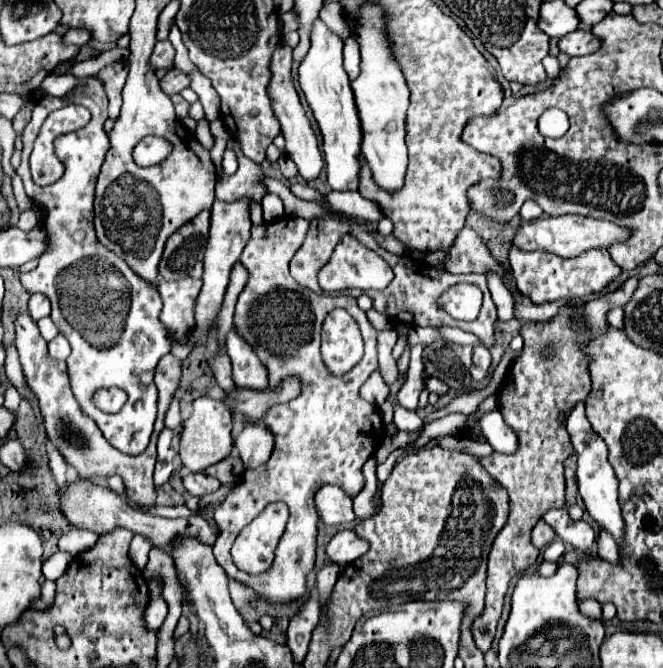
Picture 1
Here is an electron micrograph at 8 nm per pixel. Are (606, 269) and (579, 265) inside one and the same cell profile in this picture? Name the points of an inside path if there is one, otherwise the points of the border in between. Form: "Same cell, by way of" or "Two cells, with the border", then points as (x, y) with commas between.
Same cell, by way of (600, 266)

